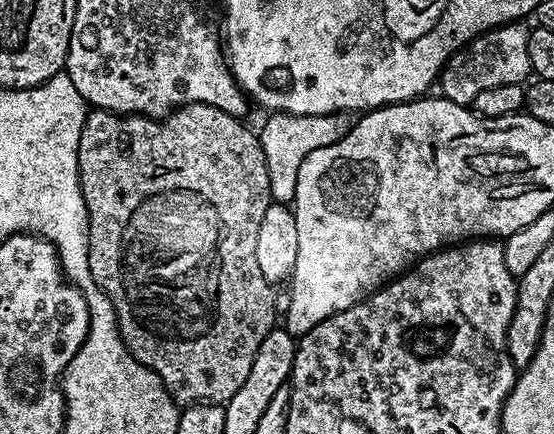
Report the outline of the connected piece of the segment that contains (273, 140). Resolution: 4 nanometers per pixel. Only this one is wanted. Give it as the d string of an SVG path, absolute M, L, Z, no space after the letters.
M271 113L270 118L260 129L264 160L268 164L268 184L273 201L290 204L296 192L296 176L300 172L300 164L308 156L308 152L316 152L316 148L328 148L328 144L336 144L352 125L349 113L321 114L320 116L300 116L299 114Z

